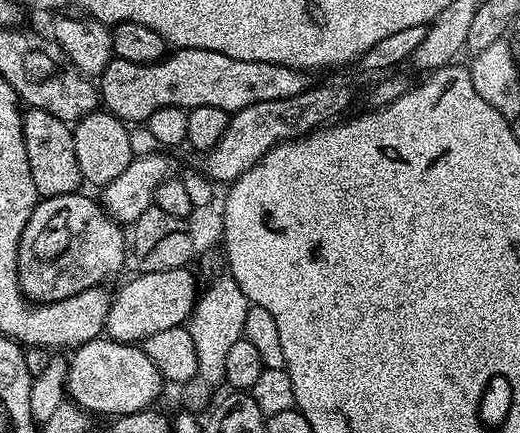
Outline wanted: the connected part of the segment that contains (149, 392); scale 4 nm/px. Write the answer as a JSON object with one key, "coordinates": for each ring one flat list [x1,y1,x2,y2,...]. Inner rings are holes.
{"coordinates":[[101,335,76,346,68,357,67,396,92,415,142,412,157,404,156,396,165,385,164,376,150,355,146,355,136,343,114,341,107,335]]}

